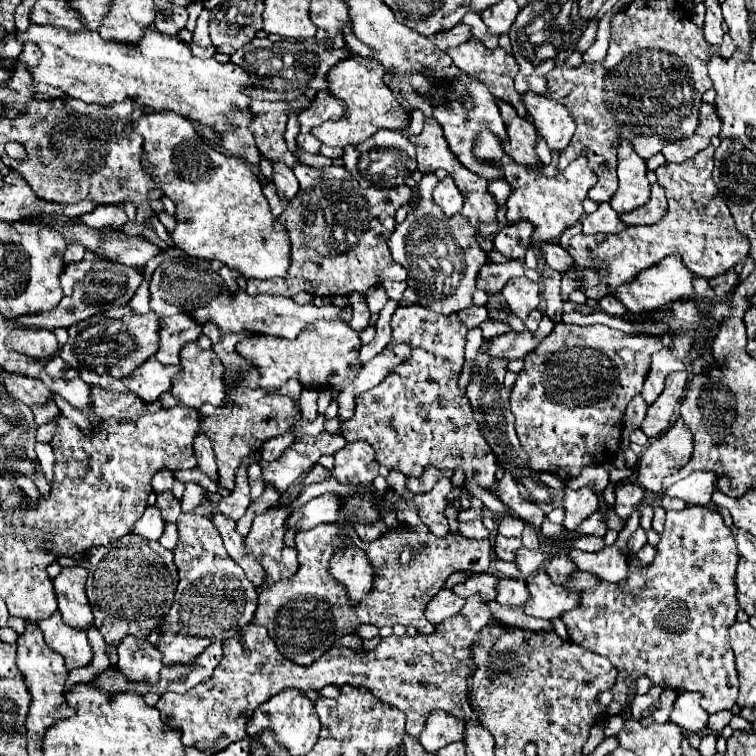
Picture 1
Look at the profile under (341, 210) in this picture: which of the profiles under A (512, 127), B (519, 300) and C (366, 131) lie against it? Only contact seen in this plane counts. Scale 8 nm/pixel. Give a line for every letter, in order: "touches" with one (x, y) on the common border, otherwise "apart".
A: apart
B: apart
C: apart

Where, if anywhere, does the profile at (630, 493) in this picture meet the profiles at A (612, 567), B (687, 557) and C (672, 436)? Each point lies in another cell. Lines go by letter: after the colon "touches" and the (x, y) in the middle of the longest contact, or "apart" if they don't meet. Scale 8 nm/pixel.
A: touches (634, 507)
B: apart
C: touches (640, 486)

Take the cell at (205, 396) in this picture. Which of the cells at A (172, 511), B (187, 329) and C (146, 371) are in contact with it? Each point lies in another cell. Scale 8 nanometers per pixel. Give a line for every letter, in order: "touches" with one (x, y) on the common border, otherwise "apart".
A: apart
B: touches (182, 348)
C: touches (174, 376)

